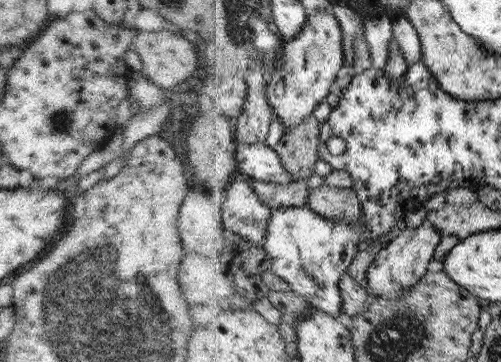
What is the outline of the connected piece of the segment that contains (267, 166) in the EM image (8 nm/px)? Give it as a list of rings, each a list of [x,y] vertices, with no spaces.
[[[267,141],[259,144],[241,144],[238,149],[238,166],[245,175],[275,184],[291,184],[293,174],[282,163],[280,154]]]

